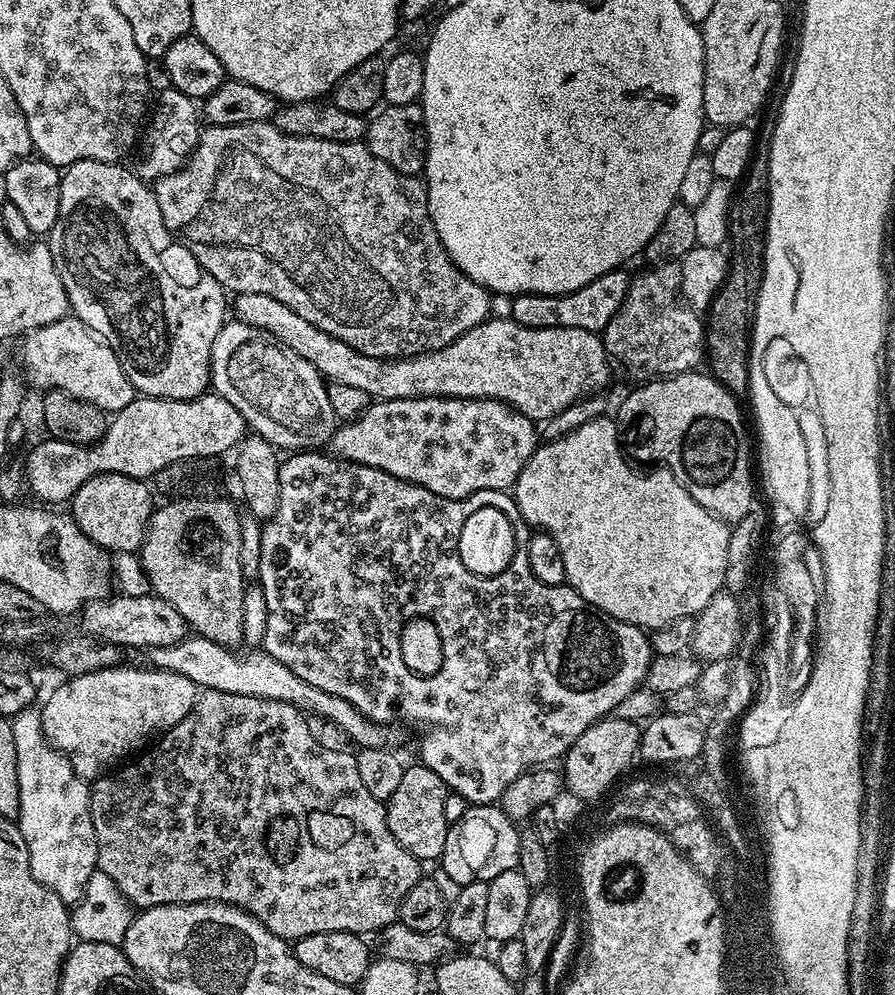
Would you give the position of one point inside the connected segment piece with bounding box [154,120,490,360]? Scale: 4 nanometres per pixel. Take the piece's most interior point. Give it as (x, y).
(248, 199)

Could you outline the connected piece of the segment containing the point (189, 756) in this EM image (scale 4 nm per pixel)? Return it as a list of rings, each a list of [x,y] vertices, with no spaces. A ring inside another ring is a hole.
[[[201,691],[190,714],[186,714],[186,718],[178,722],[178,726],[163,733],[147,751],[128,762],[133,764],[125,763],[91,781],[88,805],[94,822],[97,869],[112,878],[114,886],[118,886],[128,903],[137,909],[143,910],[163,904],[232,904],[243,912],[249,912],[275,936],[289,942],[301,940],[310,934],[327,932],[376,934],[387,924],[393,923],[399,917],[402,898],[406,898],[406,893],[410,886],[414,886],[414,882],[422,879],[422,872],[412,868],[417,867],[418,861],[394,838],[388,825],[387,807],[381,800],[374,798],[370,790],[366,790],[366,785],[358,775],[355,755],[351,751],[343,752],[340,748],[327,748],[308,729],[304,720],[308,721],[305,713],[284,701]]]

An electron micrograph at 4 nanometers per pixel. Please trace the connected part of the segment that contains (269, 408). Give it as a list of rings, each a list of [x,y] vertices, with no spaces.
[[[235,318],[224,323],[212,347],[210,372],[215,383],[217,380],[224,384],[229,380],[237,394],[245,396],[266,419],[293,432],[300,440],[309,440],[312,443],[309,445],[325,445],[338,427],[324,377],[306,362],[306,358],[294,354],[294,350],[278,342],[274,334],[258,330],[258,326],[250,326]]]

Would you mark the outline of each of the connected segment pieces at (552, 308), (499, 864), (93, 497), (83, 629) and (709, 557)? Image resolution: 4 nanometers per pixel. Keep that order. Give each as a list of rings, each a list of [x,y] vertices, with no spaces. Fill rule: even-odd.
[[[624,270],[607,272],[594,278],[594,282],[586,282],[582,290],[574,290],[561,296],[521,294],[511,297],[510,318],[521,328],[577,328],[597,334],[603,333],[606,322],[612,320],[628,293],[630,276],[626,273]]]
[[[491,804],[465,807],[460,817],[448,825],[446,846],[442,846],[438,864],[453,885],[463,886],[479,880],[490,881],[506,870],[520,866],[520,829],[503,808]]]
[[[103,472],[78,486],[70,501],[70,515],[98,547],[116,554],[135,553],[144,540],[148,519],[154,511],[148,486],[145,481],[135,480],[126,474]]]
[[[112,594],[102,600],[91,600],[78,613],[79,631],[85,636],[113,645],[141,648],[168,647],[180,643],[189,635],[190,629],[170,602],[155,594],[142,596],[125,596]],[[116,595],[116,596],[115,596]]]
[[[595,418],[578,426],[572,432],[557,435],[553,444],[541,443],[536,453],[529,458],[526,466],[518,474],[514,485],[514,499],[520,511],[520,519],[524,524],[533,524],[534,529],[543,530],[552,537],[565,566],[564,579],[569,585],[600,611],[612,616],[614,619],[624,620],[635,624],[641,630],[655,630],[675,625],[676,620],[684,620],[699,616],[702,609],[708,605],[710,598],[724,588],[724,571],[726,570],[726,550],[728,549],[729,525],[719,520],[713,512],[708,512],[694,498],[690,498],[688,491],[683,488],[666,470],[660,472],[635,472],[633,465],[622,455],[618,439],[618,425],[615,419]]]

